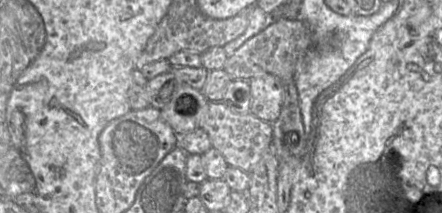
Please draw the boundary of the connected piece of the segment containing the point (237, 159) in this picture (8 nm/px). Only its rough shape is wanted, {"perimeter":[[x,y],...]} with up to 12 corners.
{"perimeter":[[223,102],[199,128],[248,174],[272,151],[272,125]]}

